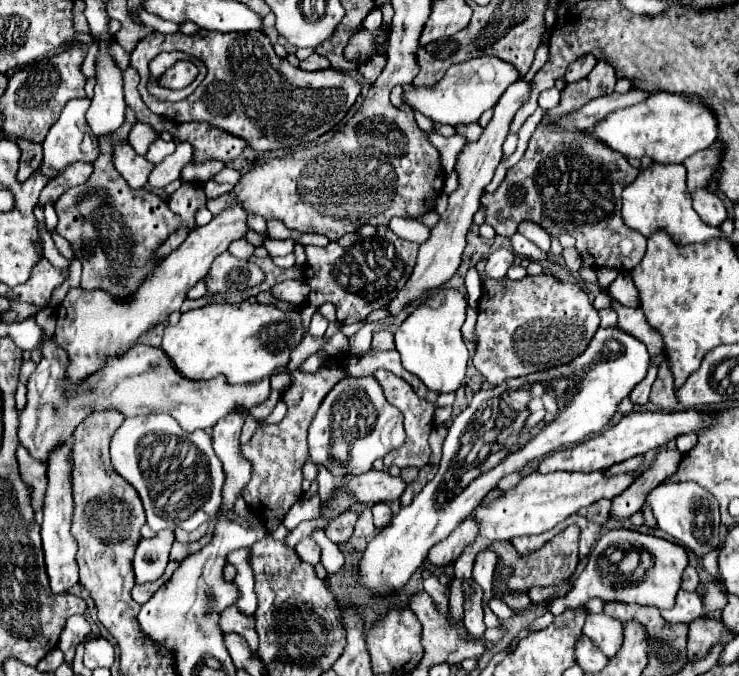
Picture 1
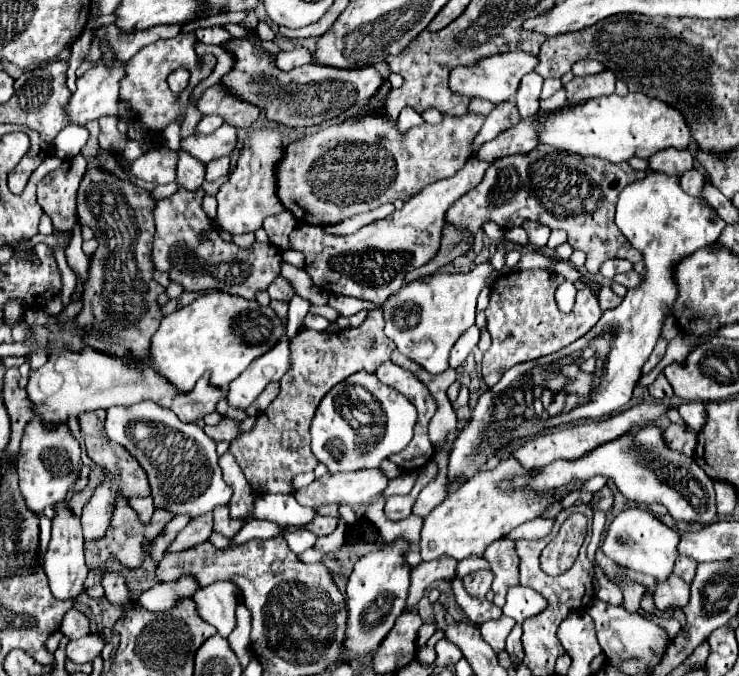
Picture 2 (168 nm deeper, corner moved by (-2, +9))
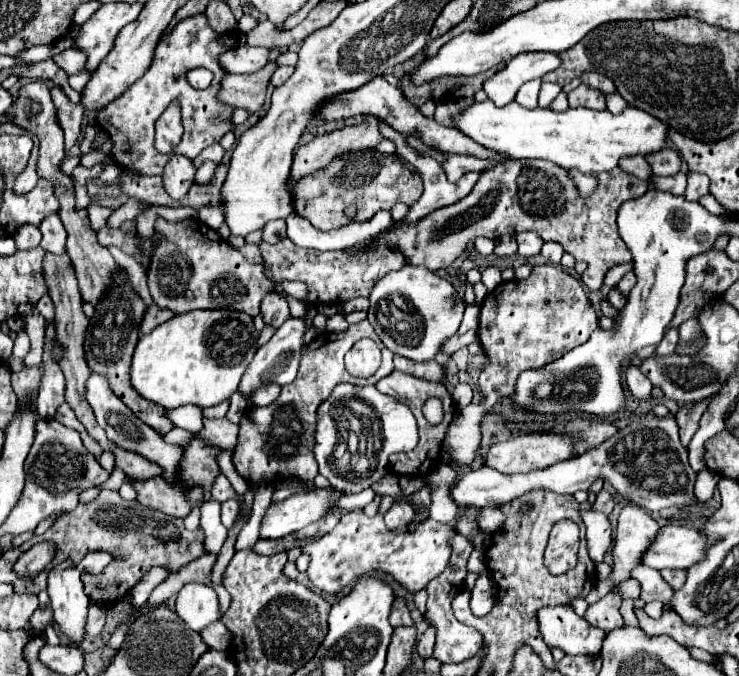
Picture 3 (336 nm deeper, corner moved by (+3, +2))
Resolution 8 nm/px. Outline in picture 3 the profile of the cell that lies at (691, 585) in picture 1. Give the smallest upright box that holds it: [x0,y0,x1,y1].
[662,570,686,588]

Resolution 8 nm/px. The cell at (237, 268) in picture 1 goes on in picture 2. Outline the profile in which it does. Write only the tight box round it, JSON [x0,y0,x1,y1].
[153,187,281,299]

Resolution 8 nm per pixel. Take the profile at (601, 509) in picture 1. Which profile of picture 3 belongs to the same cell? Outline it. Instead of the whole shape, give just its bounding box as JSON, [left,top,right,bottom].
[592,490,614,514]

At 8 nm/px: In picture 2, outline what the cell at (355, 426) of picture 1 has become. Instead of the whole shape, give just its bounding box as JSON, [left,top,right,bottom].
[311,371,417,473]

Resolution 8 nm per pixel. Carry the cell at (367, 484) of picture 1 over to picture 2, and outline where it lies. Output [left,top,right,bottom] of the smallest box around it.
[295,469,389,509]

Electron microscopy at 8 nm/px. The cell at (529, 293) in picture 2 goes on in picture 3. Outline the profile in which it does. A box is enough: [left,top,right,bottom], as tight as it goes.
[478,266,596,410]

